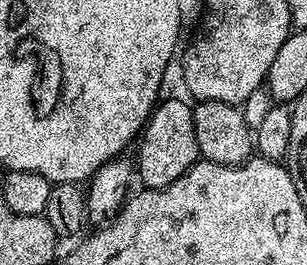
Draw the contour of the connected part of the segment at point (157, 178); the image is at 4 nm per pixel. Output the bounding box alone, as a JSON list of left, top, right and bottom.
[134,99,200,188]

